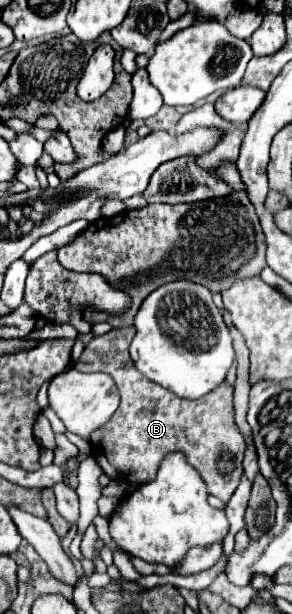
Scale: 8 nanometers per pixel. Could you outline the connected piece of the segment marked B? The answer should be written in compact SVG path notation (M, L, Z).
M121 327L95 337L75 365L79 371L95 369L111 375L121 395L121 403L113 417L91 435L95 461L113 481L145 485L155 479L165 455L181 451L187 463L199 471L209 495L215 495L227 503L239 485L245 453L245 439L233 417L233 389L227 383L221 383L217 389L197 401L181 399L171 391L165 391L161 385L145 379L133 367L133 361L129 359L133 335L135 327Z

